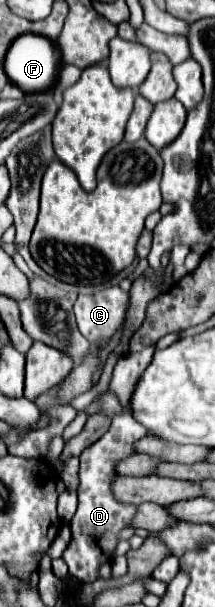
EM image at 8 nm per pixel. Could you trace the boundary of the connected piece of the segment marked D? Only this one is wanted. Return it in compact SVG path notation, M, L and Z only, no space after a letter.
M122 413L120 417L112 419L112 425L104 433L104 437L80 455L78 511L70 521L72 541L66 547L62 559L68 565L68 573L74 575L82 583L92 583L98 577L96 573L98 573L100 563L112 559L112 551L116 547L116 533L128 527L128 521L136 513L134 505L124 505L124 503L114 501L114 495L110 491L110 481L116 475L112 465L120 457L128 457L128 453L134 453L134 447L132 447L134 441L142 439L144 435L146 435L146 429L134 417L128 417L128 413Z

